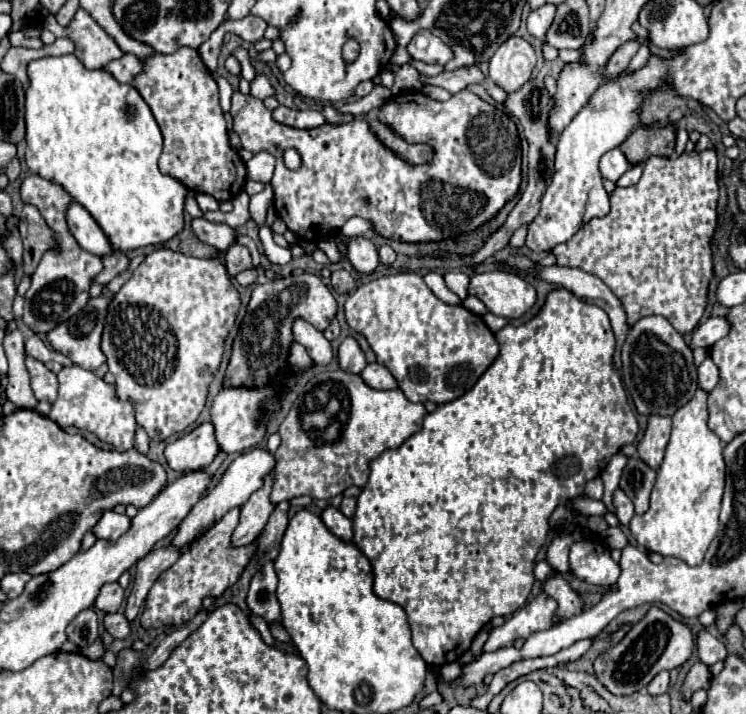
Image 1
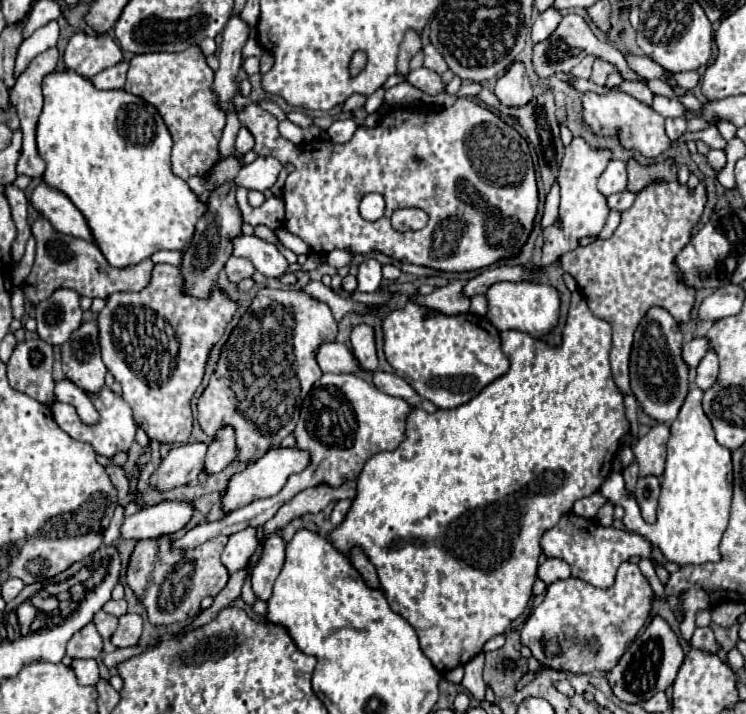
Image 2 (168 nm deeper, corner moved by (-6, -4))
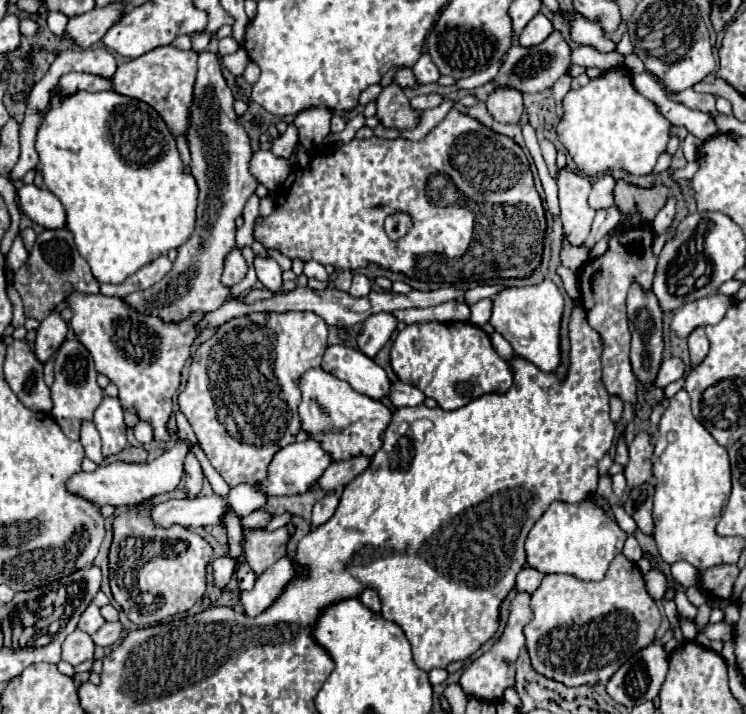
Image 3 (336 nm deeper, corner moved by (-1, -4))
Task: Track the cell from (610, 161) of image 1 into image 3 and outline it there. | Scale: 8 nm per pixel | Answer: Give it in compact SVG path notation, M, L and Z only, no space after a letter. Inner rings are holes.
M604 174L600 176L594 186L592 186L592 194L588 198L590 206L594 210L600 210L600 208L608 208L614 204L614 186L616 186L616 180L612 174Z

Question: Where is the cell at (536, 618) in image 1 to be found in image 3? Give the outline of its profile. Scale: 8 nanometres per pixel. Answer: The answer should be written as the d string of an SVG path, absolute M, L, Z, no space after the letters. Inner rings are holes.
M618 554L604 580L588 582L570 574L548 574L532 594L534 618L524 628L526 648L538 674L566 686L606 684L608 678L638 650L654 642L660 610L650 598L638 566ZM572 626L572 642L570 642ZM622 656L622 662L620 662Z

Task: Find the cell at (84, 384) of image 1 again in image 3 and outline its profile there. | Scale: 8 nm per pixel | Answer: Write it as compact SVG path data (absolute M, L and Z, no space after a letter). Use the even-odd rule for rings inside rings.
M104 396L94 412L94 424L102 436L102 454L112 456L126 446L126 424L124 410L118 398Z

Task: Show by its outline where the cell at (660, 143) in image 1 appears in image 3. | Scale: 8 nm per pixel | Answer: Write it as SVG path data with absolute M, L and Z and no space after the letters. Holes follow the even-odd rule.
M620 178L614 190L614 204L620 208L622 214L632 214L632 210L640 210L644 222L650 224L656 212L664 206L668 192L670 190L664 184L654 184L652 188L640 188Z

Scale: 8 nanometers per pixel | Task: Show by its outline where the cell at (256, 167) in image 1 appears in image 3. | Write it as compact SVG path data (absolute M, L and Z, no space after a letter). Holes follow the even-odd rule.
M270 150L254 152L250 162L252 176L258 180L258 184L264 184L270 192L284 182L290 170L292 170L292 164L284 158L276 158Z

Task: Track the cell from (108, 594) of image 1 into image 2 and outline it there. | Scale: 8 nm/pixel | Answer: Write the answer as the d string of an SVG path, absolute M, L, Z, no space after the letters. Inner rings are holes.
M109 600L105 606L103 606L103 610L107 612L107 614L113 614L113 616L123 616L125 612L127 612L127 602L125 600Z

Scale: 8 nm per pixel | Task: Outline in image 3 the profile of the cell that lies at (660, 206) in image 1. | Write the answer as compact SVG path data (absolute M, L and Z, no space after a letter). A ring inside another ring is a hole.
M632 212L622 218L630 226L616 226L608 238L608 250L598 256L590 258L578 272L578 290L580 302L586 310L588 324L602 336L604 352L602 352L602 382L610 396L618 396L622 402L636 404L636 378L630 370L630 332L628 332L628 316L626 316L626 296L632 284L638 284L642 290L652 290L654 270L658 256L652 252L654 244L654 230L650 224L642 222L640 212Z

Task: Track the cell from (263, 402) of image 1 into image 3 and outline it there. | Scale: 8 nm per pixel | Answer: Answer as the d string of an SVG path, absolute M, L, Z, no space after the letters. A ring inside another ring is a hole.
M188 454L186 464L184 464L184 472L186 472L186 476L188 476L188 480L186 480L188 498L194 498L194 496L202 490L202 484L204 484L204 472L202 472L202 466L200 466L200 462L196 460L194 454Z

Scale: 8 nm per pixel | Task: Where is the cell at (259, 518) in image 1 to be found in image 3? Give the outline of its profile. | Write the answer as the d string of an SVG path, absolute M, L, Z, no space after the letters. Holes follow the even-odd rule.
M228 554L216 558L216 560L212 562L214 582L216 582L218 586L224 586L224 584L230 580L230 576L234 574L234 568L236 568L236 558L232 558L232 556L228 556Z

